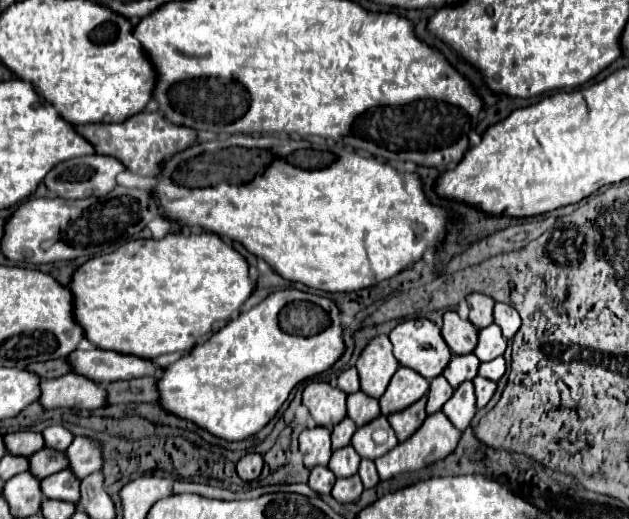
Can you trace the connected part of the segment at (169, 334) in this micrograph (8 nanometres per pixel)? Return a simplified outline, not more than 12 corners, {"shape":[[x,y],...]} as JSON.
{"shape":[[170,233],[72,279],[96,347],[190,351],[254,293],[220,235]]}

